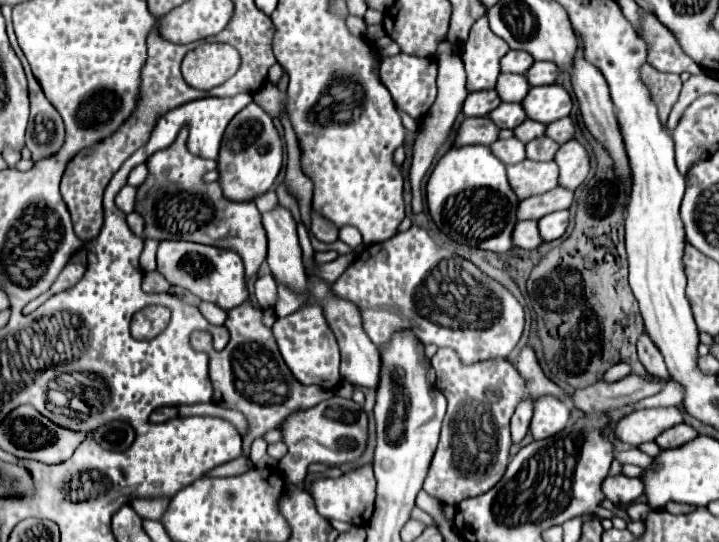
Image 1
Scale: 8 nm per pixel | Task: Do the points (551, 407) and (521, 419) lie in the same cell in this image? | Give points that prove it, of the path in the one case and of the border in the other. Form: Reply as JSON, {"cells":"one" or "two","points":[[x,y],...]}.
{"cells":"two","points":[[529,431],[530,422],[533,418],[534,401]]}

